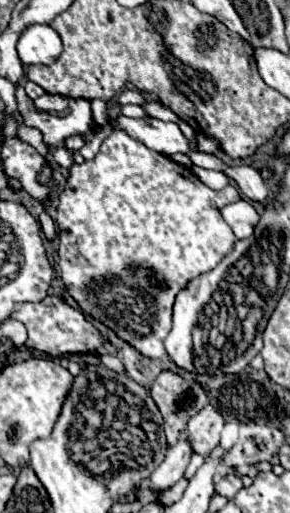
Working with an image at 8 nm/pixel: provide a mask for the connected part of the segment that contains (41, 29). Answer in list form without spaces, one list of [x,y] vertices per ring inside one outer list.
[[[35,24],[23,30],[17,42],[17,54],[25,66],[53,64],[61,54],[61,38],[47,24]]]

